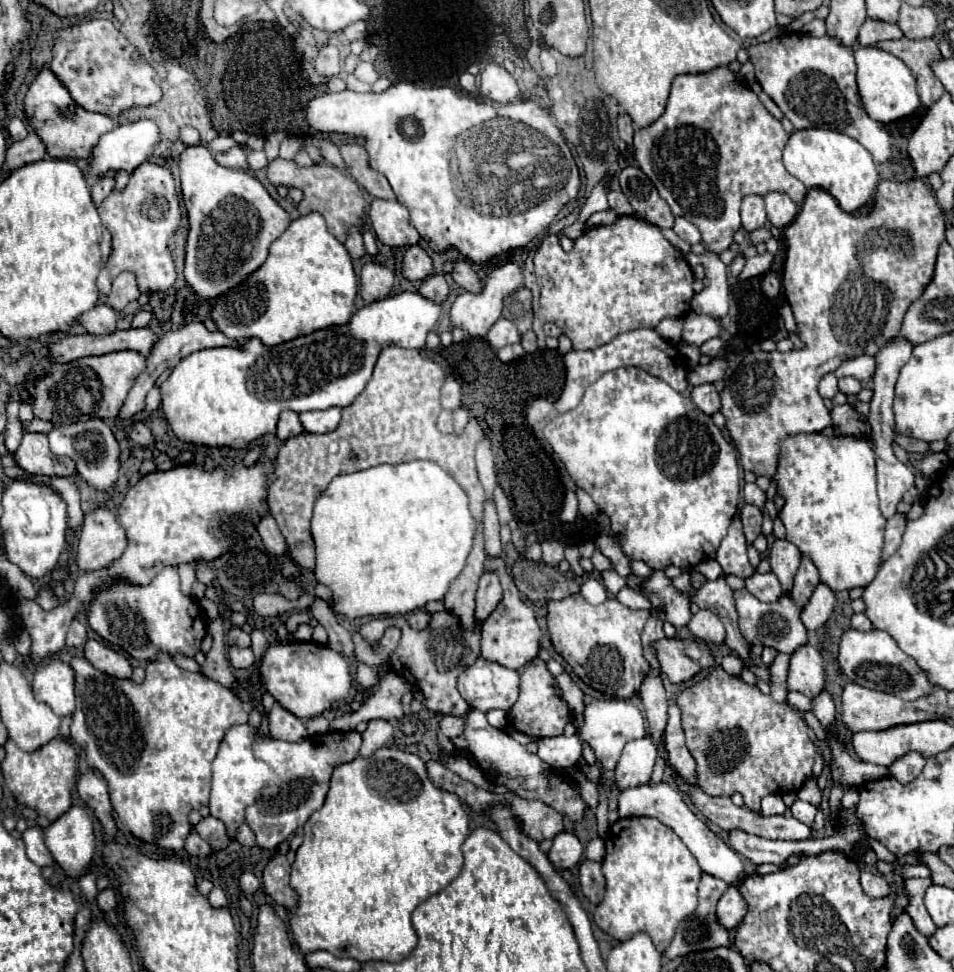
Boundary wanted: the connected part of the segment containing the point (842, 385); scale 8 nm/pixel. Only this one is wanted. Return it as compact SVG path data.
M843 377L839 379L839 391L845 395L857 395L861 391L861 383L853 377Z

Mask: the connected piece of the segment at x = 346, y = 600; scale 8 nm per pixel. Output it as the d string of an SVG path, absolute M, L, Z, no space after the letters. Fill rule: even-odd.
M409 461L409 463L399 463L399 465L377 465L377 467L363 469L363 471L337 475L327 485L327 489L321 491L315 499L315 509L313 509L313 519L311 519L311 535L313 535L313 541L315 541L315 549L317 549L315 577L317 577L317 581L321 581L325 587L331 589L333 611L337 611L337 613L341 613L349 619L367 617L367 615L405 615L409 611L421 609L427 601L441 601L445 597L449 583L465 567L465 559L467 559L471 545L473 545L475 525L477 523L469 513L469 501L467 501L465 491L459 487L457 481L453 481L453 477L449 477L433 461Z

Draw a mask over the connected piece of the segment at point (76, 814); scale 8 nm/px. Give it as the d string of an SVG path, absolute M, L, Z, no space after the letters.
M71 807L49 827L43 829L45 843L55 863L67 877L83 875L95 853L93 823L83 807Z

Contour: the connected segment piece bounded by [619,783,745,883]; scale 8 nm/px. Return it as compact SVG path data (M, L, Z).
M659 783L657 787L637 785L637 787L621 789L619 791L619 817L653 817L653 819L659 819L663 825L671 827L681 837L681 841L689 847L689 851L699 861L699 867L713 877L719 877L727 883L733 883L745 875L741 857L737 853L733 853L733 849L729 849L729 845L725 845L705 823L701 823L693 811L689 811L689 807L683 801L683 795L677 793L677 787L663 787Z

